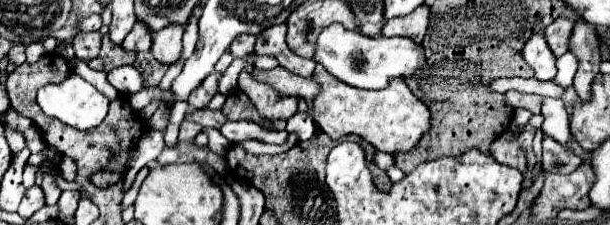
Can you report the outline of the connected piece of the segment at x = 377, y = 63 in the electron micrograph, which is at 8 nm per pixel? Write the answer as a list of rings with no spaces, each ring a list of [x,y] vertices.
[[[332,23],[320,33],[314,61],[322,63],[340,81],[360,89],[386,89],[392,79],[412,77],[426,67],[424,47],[410,37],[366,37],[344,29],[340,23]]]

